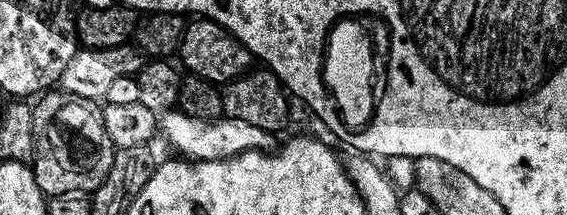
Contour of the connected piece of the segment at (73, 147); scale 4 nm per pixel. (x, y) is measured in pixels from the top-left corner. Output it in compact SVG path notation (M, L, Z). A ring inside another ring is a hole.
M61 89L50 90L37 100L33 108L34 155L31 162L36 185L48 198L66 191L92 193L107 177L116 153L114 143L107 135L106 125L103 123L102 108Z

